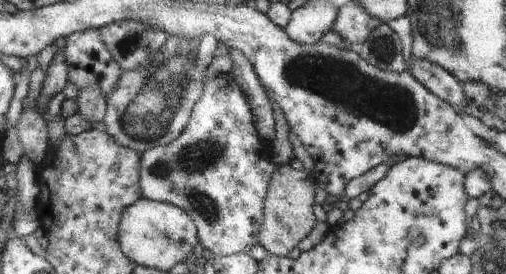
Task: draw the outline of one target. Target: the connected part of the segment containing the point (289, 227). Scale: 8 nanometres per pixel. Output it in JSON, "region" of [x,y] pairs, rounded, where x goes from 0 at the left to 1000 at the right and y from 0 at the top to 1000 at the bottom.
{"region":[[[573,599],[557,602],[542,631],[540,664],[530,693],[530,715],[524,730],[526,759],[522,766],[524,803],[518,825],[518,847],[510,887],[522,898],[538,931],[565,938],[565,927],[593,883],[601,876],[621,818],[625,796],[617,781],[621,752],[621,679],[613,664],[613,646],[601,620],[577,620]]]}

